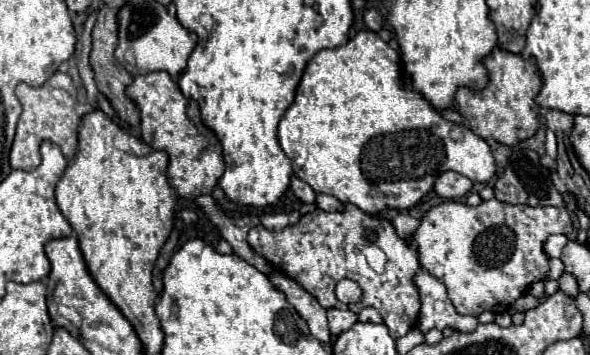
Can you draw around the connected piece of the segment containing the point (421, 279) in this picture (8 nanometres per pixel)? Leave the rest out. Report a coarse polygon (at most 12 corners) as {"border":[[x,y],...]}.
{"border":[[427,270],[415,276],[421,294],[417,328],[473,332],[475,316],[455,312],[447,288]]}

